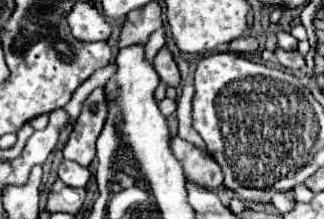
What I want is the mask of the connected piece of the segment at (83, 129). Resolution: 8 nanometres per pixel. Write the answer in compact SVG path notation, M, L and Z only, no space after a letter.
M99 87L83 103L81 115L77 117L77 125L73 127L63 147L65 159L71 159L83 167L89 167L89 163L95 157L95 141L103 129L105 115L107 115L105 91Z

